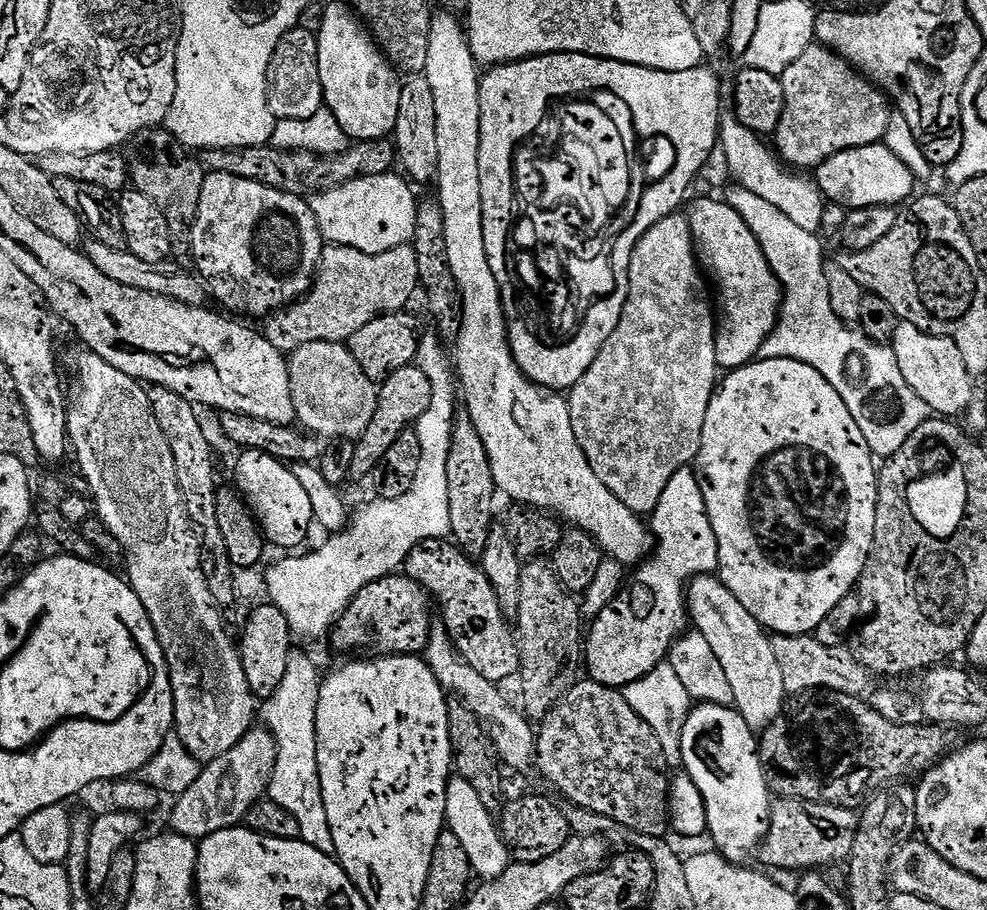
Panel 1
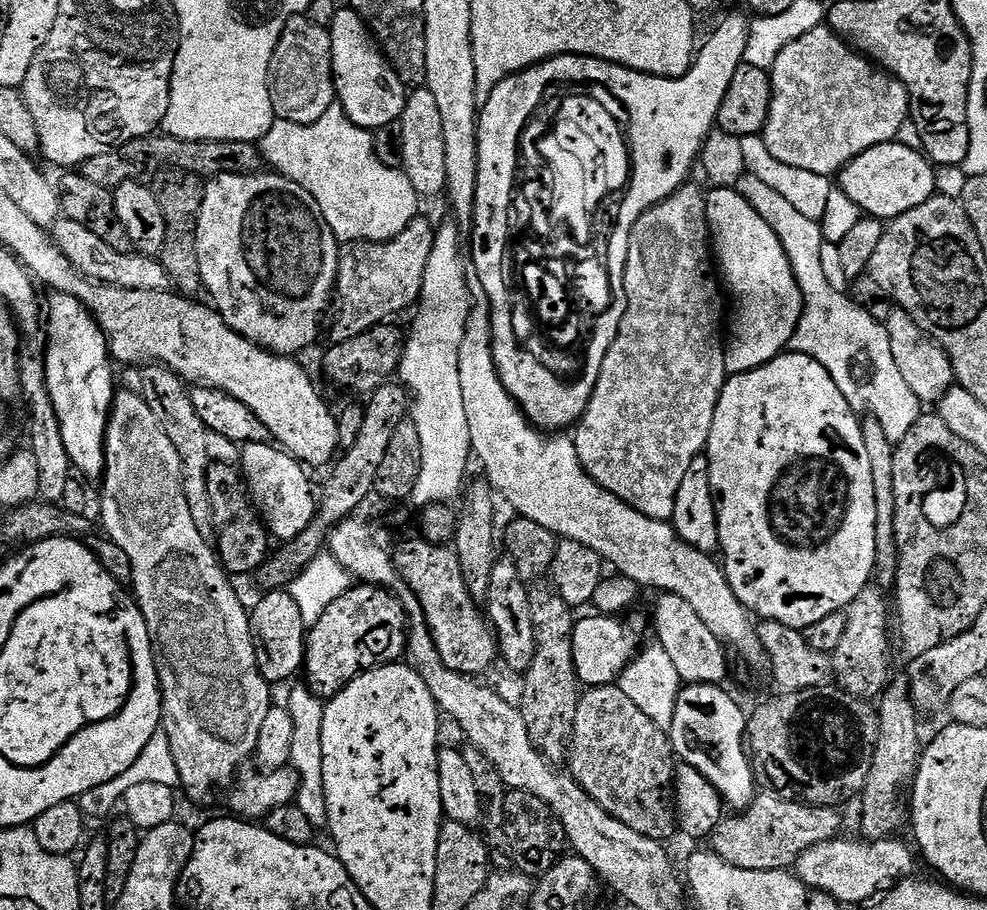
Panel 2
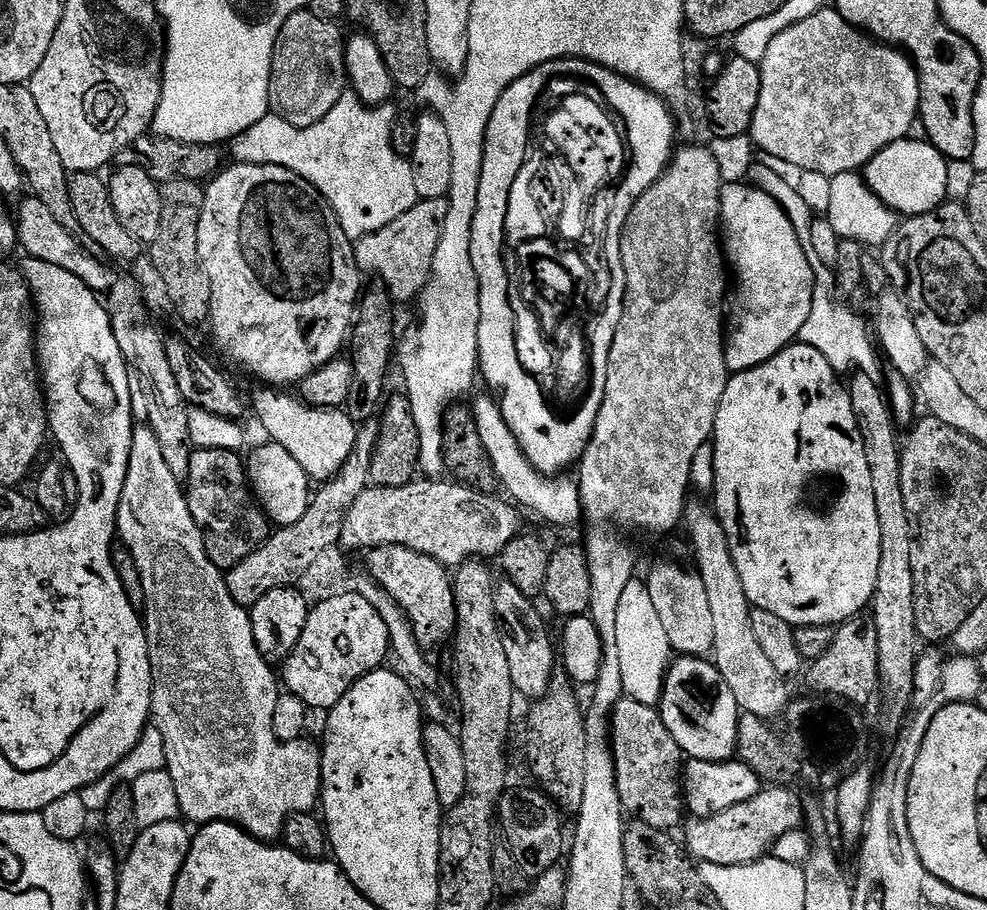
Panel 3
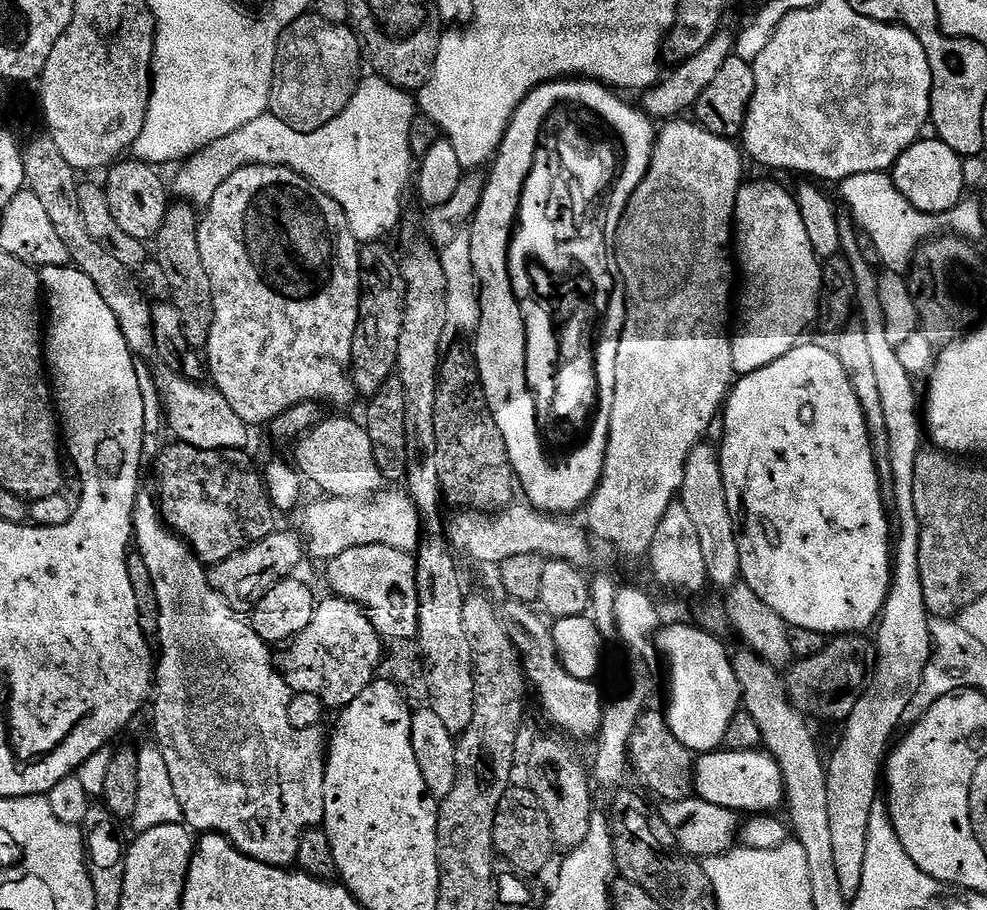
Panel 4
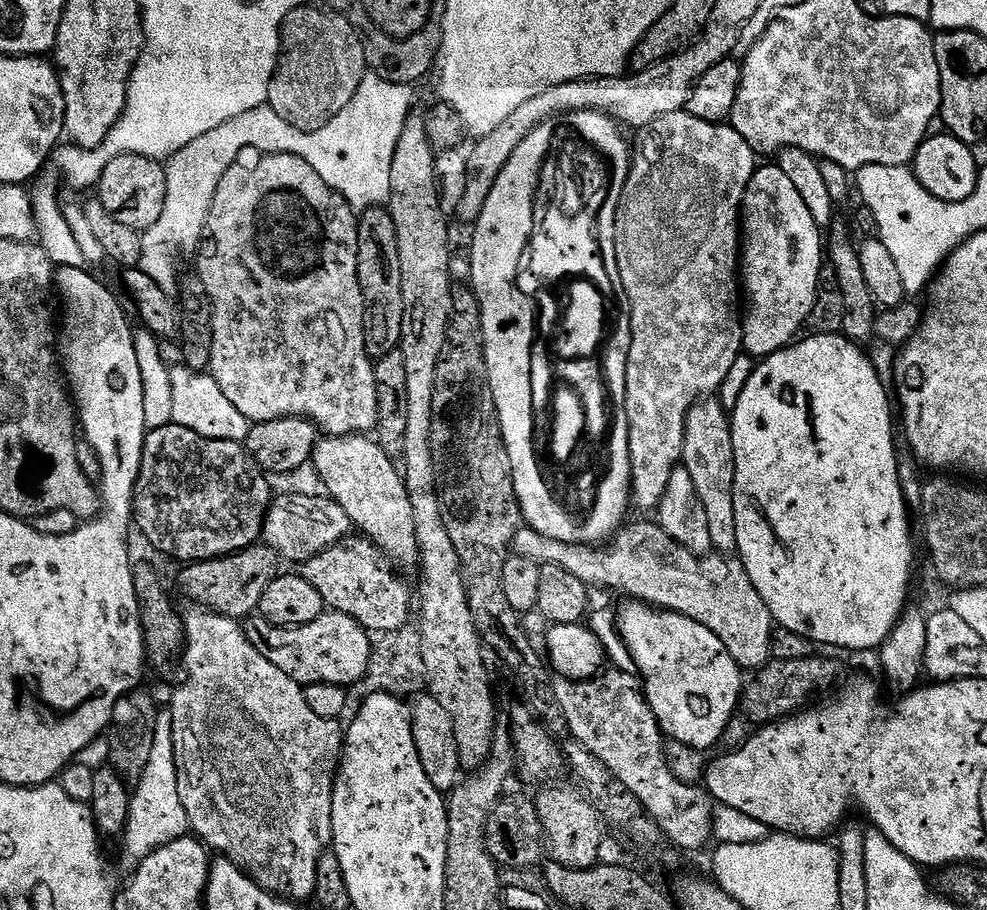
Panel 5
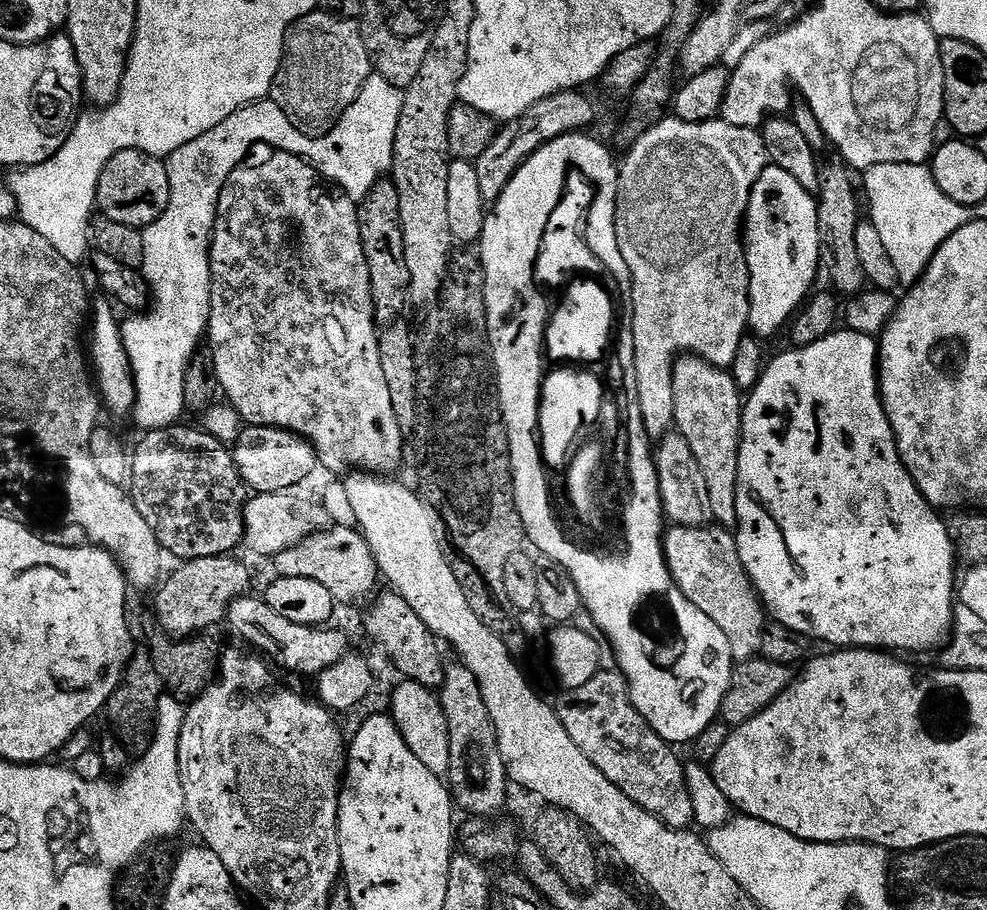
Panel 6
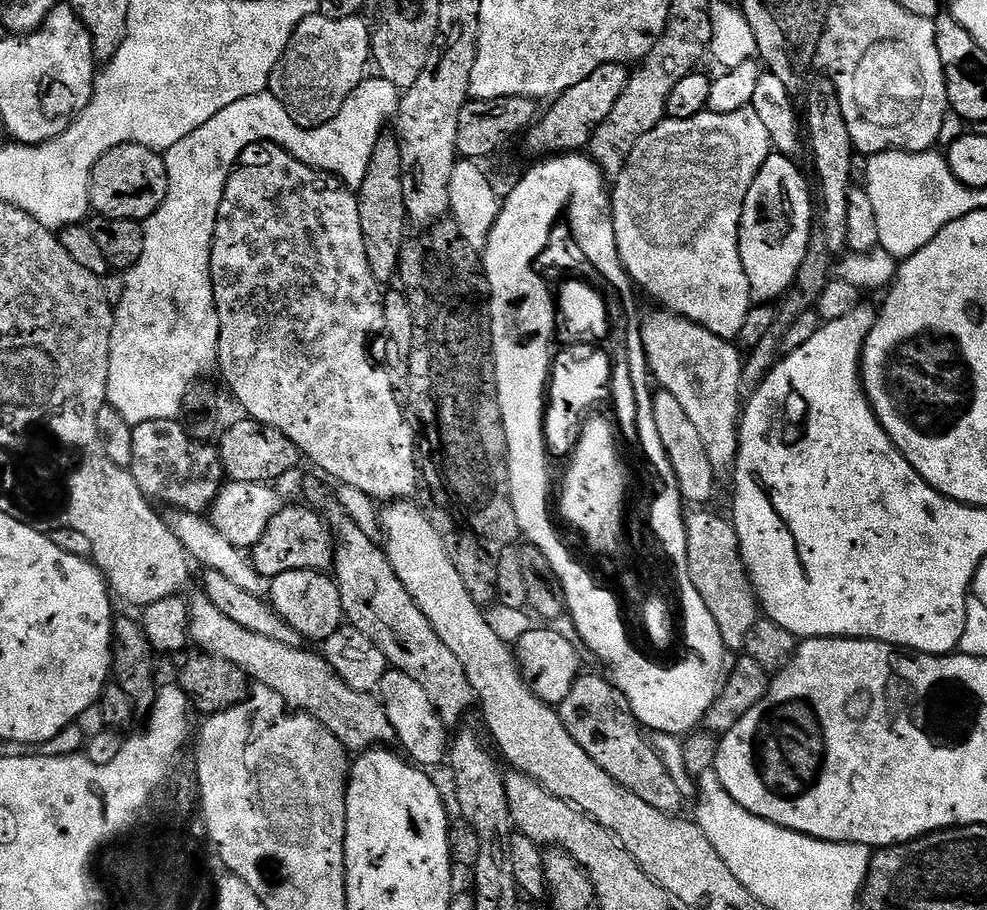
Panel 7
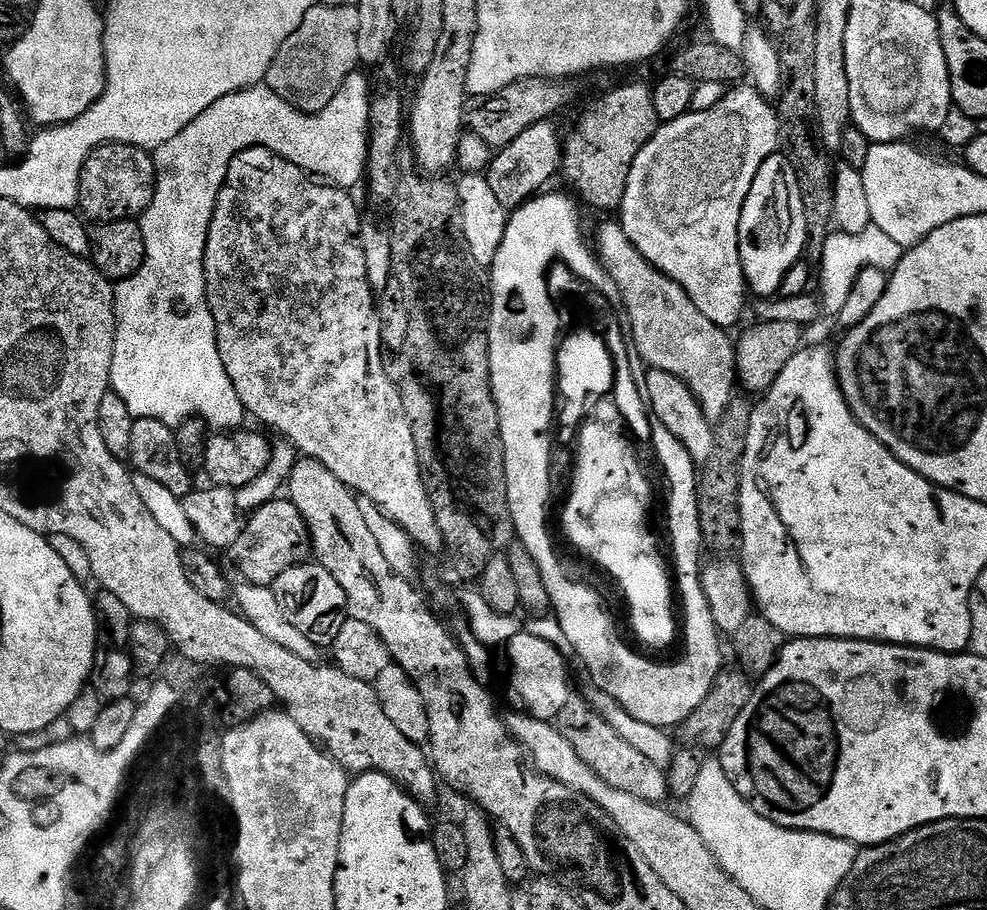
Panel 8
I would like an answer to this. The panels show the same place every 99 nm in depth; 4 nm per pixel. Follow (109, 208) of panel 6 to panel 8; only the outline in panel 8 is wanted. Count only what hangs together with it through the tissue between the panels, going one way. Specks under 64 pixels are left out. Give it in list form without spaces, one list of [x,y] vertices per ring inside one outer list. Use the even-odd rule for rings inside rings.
[[[104,144],[86,158],[80,175],[78,208],[96,224],[136,220],[150,206],[155,189],[156,161],[151,151],[129,144]]]

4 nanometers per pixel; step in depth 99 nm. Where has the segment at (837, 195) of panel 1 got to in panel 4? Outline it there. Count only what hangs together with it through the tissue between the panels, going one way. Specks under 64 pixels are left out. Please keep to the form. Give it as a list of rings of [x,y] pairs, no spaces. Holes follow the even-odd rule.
[[[921,138],[915,144],[911,144],[892,165],[890,175],[897,190],[919,211],[945,214],[960,203],[965,195],[965,161],[938,138],[931,139]]]

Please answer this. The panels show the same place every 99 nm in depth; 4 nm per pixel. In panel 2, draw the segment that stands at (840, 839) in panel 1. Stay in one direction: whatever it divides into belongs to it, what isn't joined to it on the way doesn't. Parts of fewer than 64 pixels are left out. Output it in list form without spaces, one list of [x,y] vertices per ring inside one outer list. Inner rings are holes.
[[[769,795],[767,799],[757,799],[743,814],[732,814],[729,820],[728,817],[721,819],[720,827],[714,829],[710,837],[711,851],[718,858],[730,862],[730,866],[779,872],[795,865],[799,856],[810,850],[810,846],[835,840],[841,835],[836,808],[814,808],[774,795]]]

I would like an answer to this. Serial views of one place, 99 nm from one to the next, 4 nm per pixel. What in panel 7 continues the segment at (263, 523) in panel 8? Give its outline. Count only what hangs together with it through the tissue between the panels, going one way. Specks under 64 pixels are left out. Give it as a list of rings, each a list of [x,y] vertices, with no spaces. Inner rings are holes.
[[[281,507],[274,518],[270,518],[270,526],[266,526],[266,534],[258,538],[258,542],[250,549],[250,559],[257,572],[265,578],[278,574],[286,574],[290,570],[310,570],[327,573],[336,559],[336,540],[328,521],[320,516],[315,507],[304,508]]]

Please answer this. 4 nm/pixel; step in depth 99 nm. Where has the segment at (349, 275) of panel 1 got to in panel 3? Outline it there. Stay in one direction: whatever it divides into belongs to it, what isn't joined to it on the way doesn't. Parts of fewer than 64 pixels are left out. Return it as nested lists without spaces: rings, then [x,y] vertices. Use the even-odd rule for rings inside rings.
[[[432,196],[428,200],[417,199],[416,204],[402,218],[394,218],[390,226],[382,226],[374,234],[366,234],[362,239],[355,241],[356,265],[361,273],[368,272],[381,285],[388,289],[388,294],[397,305],[408,304],[417,299],[423,293],[424,287],[428,285],[428,279],[434,266],[434,254],[438,254],[438,242],[442,242],[442,226],[446,226],[446,214],[448,213],[448,202],[443,196]]]

